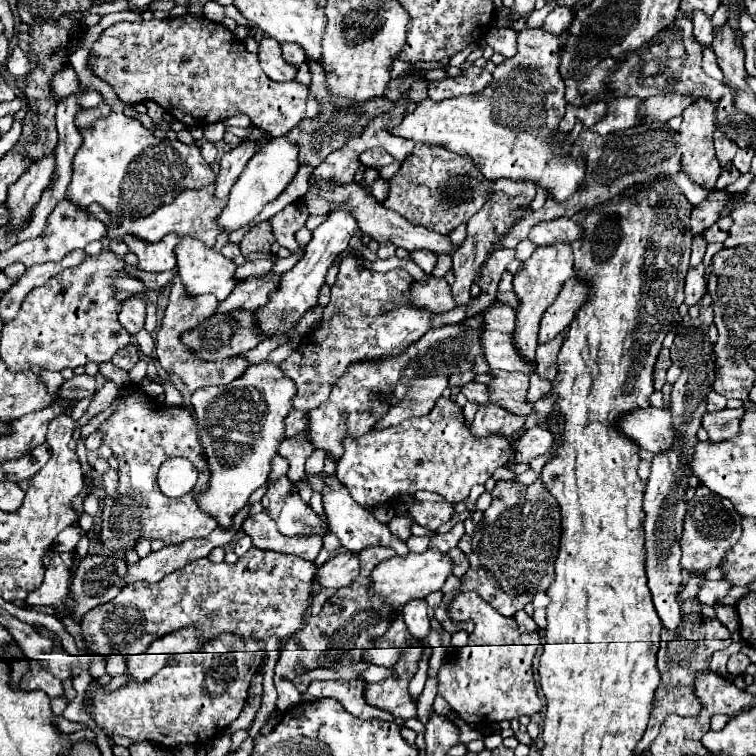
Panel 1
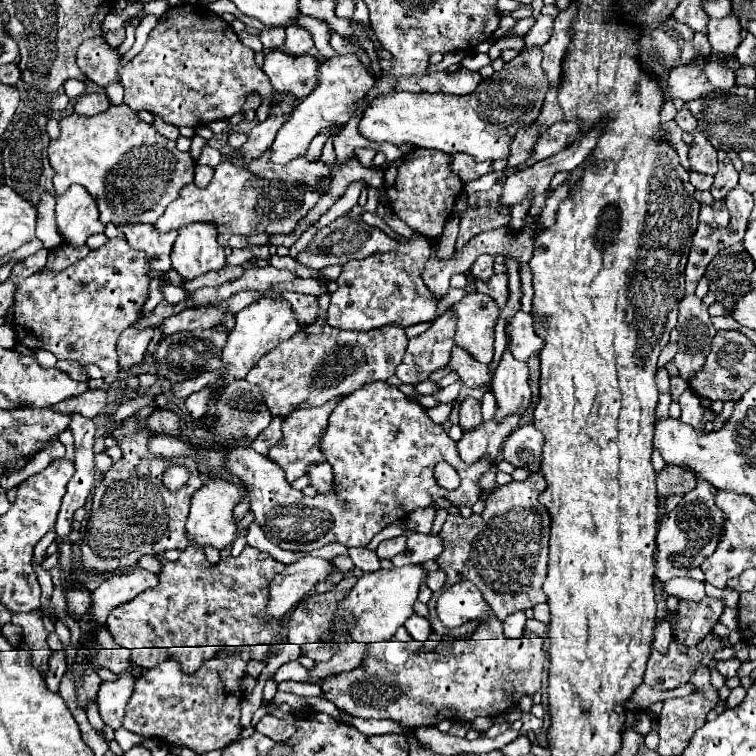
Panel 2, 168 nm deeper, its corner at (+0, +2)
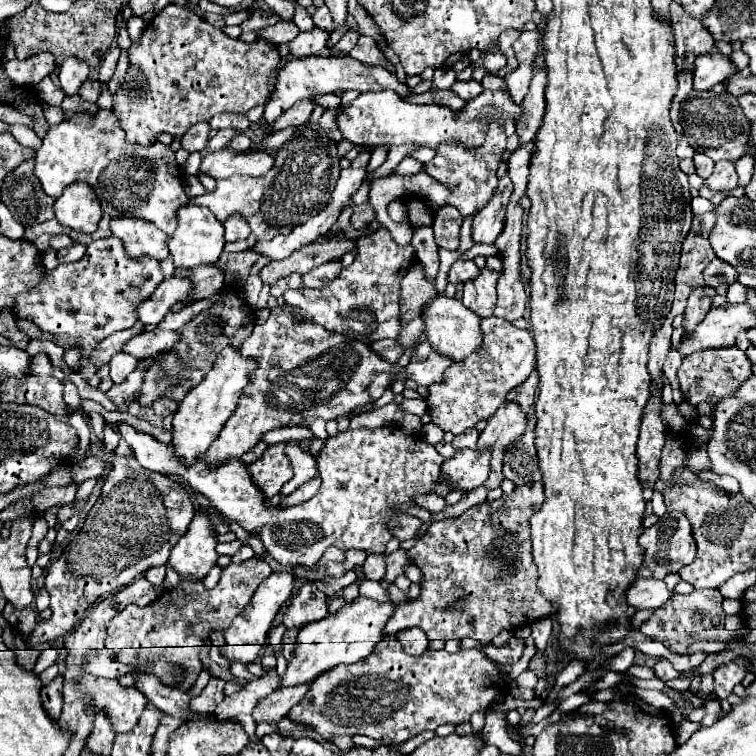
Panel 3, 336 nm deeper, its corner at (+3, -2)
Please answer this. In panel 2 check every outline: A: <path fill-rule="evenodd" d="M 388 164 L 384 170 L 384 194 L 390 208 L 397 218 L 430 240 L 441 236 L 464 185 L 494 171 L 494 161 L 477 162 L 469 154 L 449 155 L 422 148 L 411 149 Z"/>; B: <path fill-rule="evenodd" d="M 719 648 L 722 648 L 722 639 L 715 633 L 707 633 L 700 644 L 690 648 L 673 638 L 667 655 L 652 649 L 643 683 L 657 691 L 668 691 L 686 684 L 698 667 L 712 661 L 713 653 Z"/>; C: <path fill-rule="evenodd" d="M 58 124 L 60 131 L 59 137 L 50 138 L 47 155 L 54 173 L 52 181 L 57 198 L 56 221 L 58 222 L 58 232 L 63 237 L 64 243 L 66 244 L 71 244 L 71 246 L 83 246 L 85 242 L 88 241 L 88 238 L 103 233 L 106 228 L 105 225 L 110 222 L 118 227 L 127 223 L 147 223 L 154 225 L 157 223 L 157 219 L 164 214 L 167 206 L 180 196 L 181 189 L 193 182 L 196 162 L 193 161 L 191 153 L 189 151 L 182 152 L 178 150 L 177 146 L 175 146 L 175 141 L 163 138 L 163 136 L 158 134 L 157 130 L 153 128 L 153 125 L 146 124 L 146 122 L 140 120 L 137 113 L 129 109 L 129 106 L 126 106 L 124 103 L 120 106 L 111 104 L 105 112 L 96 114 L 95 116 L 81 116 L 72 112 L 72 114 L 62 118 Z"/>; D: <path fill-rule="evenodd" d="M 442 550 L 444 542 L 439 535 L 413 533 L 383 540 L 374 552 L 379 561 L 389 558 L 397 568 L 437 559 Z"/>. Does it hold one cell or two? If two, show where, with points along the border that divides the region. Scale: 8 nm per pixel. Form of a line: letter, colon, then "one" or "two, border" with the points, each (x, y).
A: two, border (450, 155), (448, 161), (450, 169), (464, 184)
B: one
C: two, border (56, 196), (71, 184), (80, 184), (95, 202), (99, 213), (99, 220), (104, 225)
D: two, border (406, 535), (405, 547), (391, 560)

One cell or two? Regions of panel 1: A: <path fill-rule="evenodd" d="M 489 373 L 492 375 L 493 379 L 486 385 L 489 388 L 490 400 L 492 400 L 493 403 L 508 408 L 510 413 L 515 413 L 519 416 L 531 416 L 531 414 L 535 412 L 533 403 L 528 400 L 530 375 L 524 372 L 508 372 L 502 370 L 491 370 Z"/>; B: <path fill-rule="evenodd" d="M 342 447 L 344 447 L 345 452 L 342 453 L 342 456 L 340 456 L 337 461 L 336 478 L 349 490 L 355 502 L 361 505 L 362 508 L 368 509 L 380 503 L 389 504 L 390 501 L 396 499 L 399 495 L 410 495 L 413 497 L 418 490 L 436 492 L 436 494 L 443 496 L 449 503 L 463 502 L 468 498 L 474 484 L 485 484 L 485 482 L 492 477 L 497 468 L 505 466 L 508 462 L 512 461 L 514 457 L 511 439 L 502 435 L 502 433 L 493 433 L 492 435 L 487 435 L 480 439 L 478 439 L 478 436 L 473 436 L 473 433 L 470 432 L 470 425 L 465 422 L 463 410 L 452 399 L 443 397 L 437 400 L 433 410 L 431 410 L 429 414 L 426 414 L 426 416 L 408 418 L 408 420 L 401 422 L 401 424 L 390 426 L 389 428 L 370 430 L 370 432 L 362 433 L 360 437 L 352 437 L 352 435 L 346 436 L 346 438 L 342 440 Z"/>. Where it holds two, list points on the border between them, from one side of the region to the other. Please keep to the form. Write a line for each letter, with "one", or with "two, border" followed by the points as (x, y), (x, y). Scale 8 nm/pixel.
A: one
B: one

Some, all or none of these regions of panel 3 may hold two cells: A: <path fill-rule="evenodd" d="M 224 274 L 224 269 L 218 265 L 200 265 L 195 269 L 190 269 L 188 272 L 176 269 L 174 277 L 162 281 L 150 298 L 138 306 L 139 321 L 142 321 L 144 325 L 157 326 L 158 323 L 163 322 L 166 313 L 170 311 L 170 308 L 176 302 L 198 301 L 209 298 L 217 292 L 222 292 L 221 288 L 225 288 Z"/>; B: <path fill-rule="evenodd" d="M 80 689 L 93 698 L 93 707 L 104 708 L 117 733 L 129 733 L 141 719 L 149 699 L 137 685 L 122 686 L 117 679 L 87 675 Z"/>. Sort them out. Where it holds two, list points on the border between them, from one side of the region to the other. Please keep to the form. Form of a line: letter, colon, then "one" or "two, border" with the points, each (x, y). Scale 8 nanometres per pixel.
A: two, border (174, 276), (187, 277), (193, 283), (190, 299)
B: one

